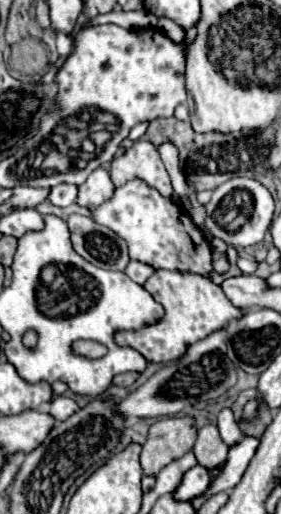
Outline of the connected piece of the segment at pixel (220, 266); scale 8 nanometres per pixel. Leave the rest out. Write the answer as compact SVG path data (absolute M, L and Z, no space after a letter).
M213 251L213 267L215 267L215 271L217 271L219 275L225 275L225 273L229 271L229 267L231 267L229 261L227 261L227 255Z

